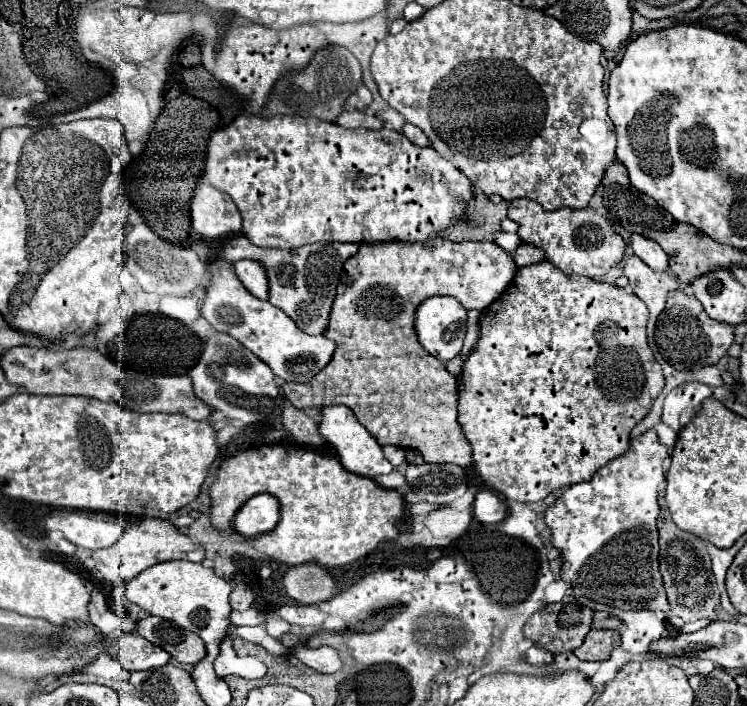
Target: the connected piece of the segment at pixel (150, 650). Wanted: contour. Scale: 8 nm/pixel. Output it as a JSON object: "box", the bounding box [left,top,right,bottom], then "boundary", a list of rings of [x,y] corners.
{"box":[115,634,171,672],"boundary":[[[125,634],[117,638],[115,646],[119,646],[117,660],[129,672],[163,666],[171,658],[163,648],[151,646],[151,642],[147,642],[145,638],[139,638],[137,634]]]}

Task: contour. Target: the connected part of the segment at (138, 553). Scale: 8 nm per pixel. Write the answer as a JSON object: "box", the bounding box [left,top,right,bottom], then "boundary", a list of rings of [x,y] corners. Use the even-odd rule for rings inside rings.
{"box":[91,518,205,584],"boundary":[[[147,518],[141,524],[133,524],[123,530],[121,538],[103,550],[95,550],[91,554],[95,560],[95,570],[99,576],[107,582],[123,582],[129,584],[137,574],[141,574],[145,568],[159,564],[163,560],[189,560],[189,562],[201,562],[205,558],[205,550],[201,544],[191,542],[189,536],[181,534],[171,522],[161,518]]]}

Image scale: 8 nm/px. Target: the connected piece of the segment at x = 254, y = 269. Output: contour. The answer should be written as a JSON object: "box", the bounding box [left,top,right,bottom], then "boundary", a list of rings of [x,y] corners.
{"box":[233,260,269,300],"boundary":[[[239,260],[233,266],[235,266],[237,278],[241,282],[253,282],[255,294],[259,294],[259,298],[267,300],[269,286],[267,286],[267,274],[265,274],[263,266],[259,262],[251,262],[251,260]]]}

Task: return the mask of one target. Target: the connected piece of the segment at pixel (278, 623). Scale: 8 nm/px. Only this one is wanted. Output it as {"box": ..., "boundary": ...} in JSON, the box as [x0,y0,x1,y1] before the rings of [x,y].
{"box":[265,612,289,640],"boundary":[[[275,612],[267,614],[267,624],[265,624],[265,628],[267,628],[267,634],[273,636],[273,638],[277,638],[277,640],[279,640],[283,634],[289,632],[289,624],[283,622]]]}

